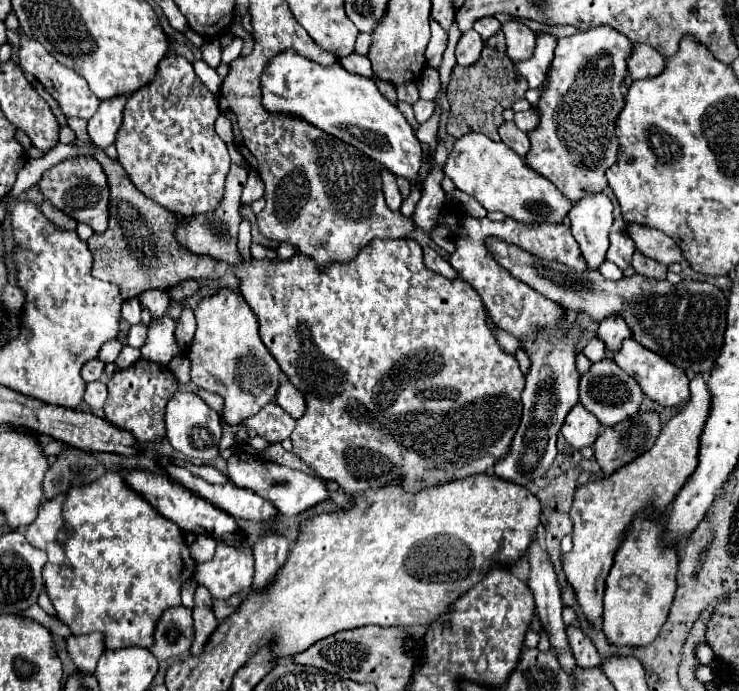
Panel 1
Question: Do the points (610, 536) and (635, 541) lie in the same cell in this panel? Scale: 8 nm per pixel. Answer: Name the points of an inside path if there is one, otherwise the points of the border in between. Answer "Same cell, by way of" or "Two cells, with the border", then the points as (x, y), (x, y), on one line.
Two cells, with the border (602, 616), (606, 578), (614, 565), (616, 552), (627, 536), (628, 530), (631, 529), (633, 519), (637, 515), (648, 514)

